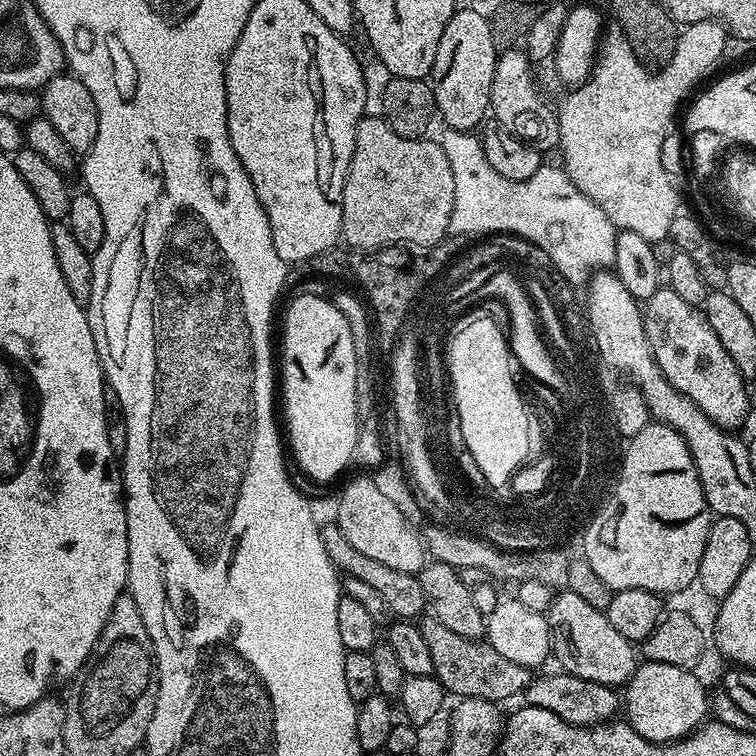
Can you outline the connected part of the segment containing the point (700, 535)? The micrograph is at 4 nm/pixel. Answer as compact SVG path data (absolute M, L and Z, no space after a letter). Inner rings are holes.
M651 423L631 433L632 441L628 449L622 452L624 471L620 489L614 494L612 504L606 506L606 511L598 514L595 524L588 531L588 545L583 548L583 559L590 562L598 578L618 592L646 590L665 594L695 585L700 575L702 550L706 550L708 530L714 519L687 442L668 424Z

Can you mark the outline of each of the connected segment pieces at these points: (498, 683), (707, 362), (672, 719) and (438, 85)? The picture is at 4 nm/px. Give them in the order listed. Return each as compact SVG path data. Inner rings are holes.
M435 618L423 621L420 633L422 638L426 638L426 647L430 650L432 672L444 687L445 693L452 695L453 692L456 698L472 697L503 702L511 696L519 697L534 679L529 669L510 662L510 658L502 658L494 646L480 640L462 638L462 634L454 634L454 630L442 626L442 622Z
M661 286L646 301L642 311L650 350L666 382L690 398L720 428L739 429L739 424L750 415L748 384L730 354L726 354L722 342L718 342L718 334L714 334L703 311L695 304L684 302L669 286Z
M649 660L637 667L635 674L628 679L626 691L622 696L622 704L628 708L627 723L631 724L633 730L644 740L652 744L671 744L673 740L683 740L684 737L695 732L701 724L705 723L710 716L710 692L700 685L697 673L685 670L678 666L666 666L662 662Z
M472 8L453 11L450 22L446 22L446 30L442 30L442 42L438 42L430 77L435 111L448 128L466 132L475 129L475 124L485 119L484 115L489 115L497 55L491 19Z

